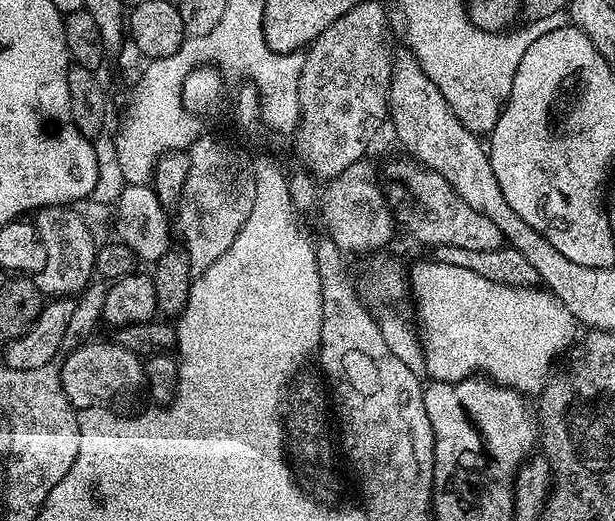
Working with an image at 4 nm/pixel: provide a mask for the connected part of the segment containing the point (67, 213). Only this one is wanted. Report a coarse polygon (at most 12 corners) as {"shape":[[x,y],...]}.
{"shape":[[73,206],[36,213],[45,298],[73,298],[95,276],[98,245]]}

